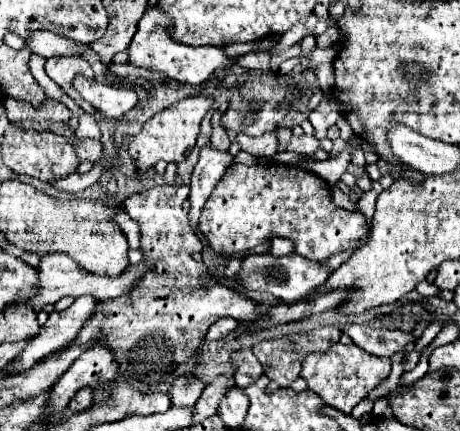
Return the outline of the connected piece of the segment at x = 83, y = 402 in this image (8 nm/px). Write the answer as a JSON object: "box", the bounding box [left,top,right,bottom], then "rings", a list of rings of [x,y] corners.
{"box":[68,389,92,413],"rings":[[[82,389],[78,395],[74,395],[74,399],[70,401],[68,407],[70,407],[74,413],[80,413],[82,409],[88,409],[90,401],[92,401],[92,389]]]}

